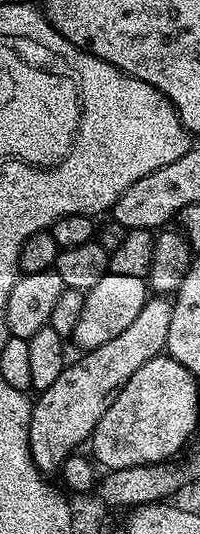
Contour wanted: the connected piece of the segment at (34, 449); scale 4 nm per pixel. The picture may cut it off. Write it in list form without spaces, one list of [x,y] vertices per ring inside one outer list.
[[[152,296],[147,299],[138,312],[138,320],[126,328],[114,340],[102,344],[98,348],[81,353],[77,362],[69,361],[64,367],[62,376],[50,384],[50,388],[39,391],[32,404],[30,416],[30,452],[34,464],[40,473],[52,476],[64,463],[60,458],[60,446],[52,446],[52,414],[100,414],[106,416],[106,408],[122,392],[126,380],[146,364],[146,360],[154,360],[165,353],[170,336],[170,316],[172,303],[167,297]]]

